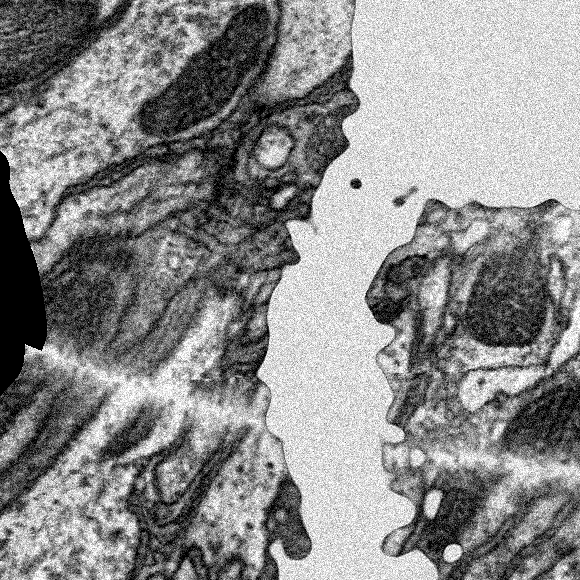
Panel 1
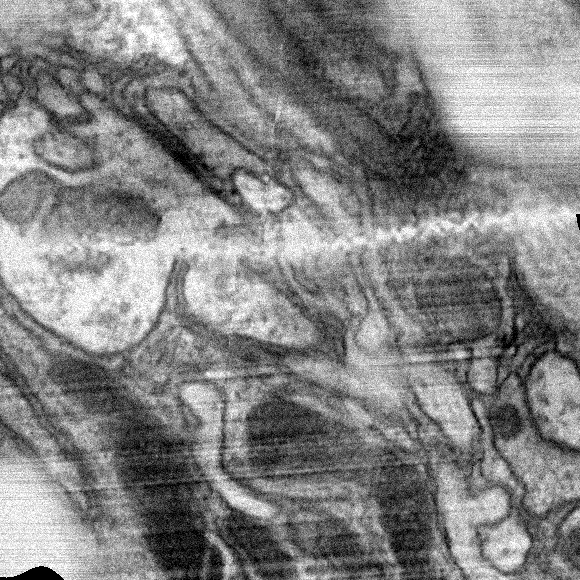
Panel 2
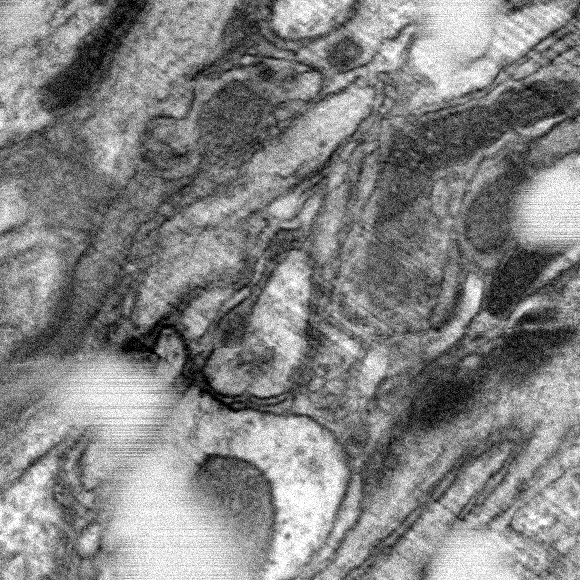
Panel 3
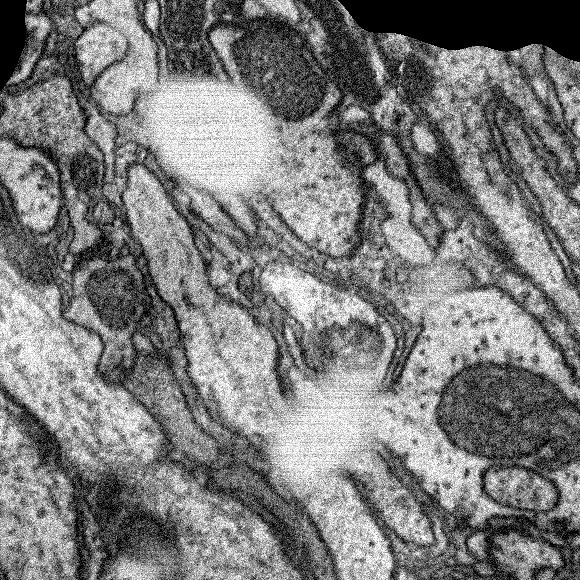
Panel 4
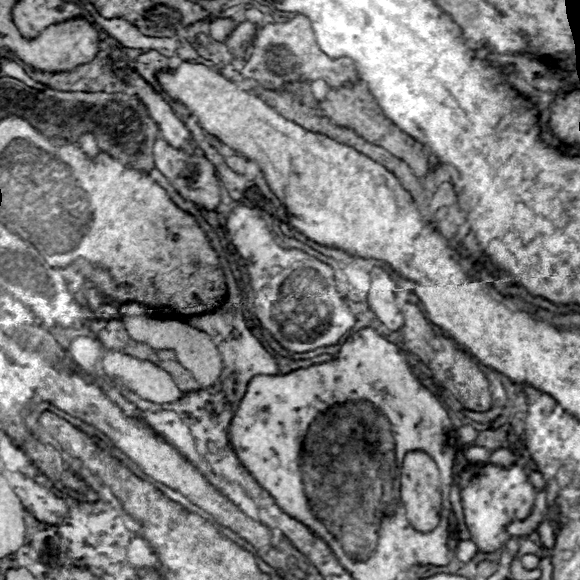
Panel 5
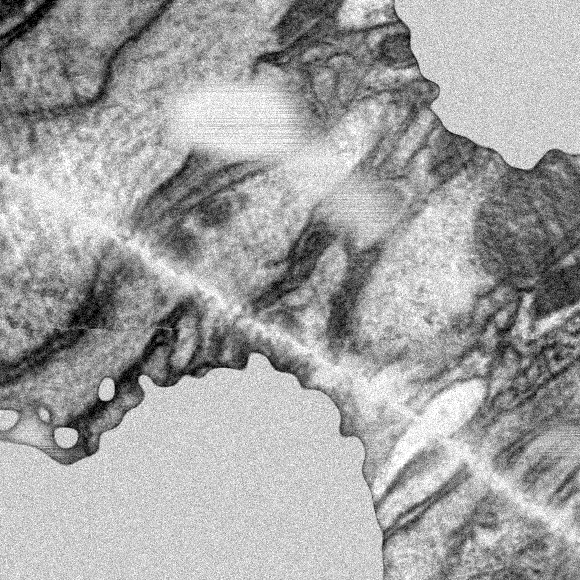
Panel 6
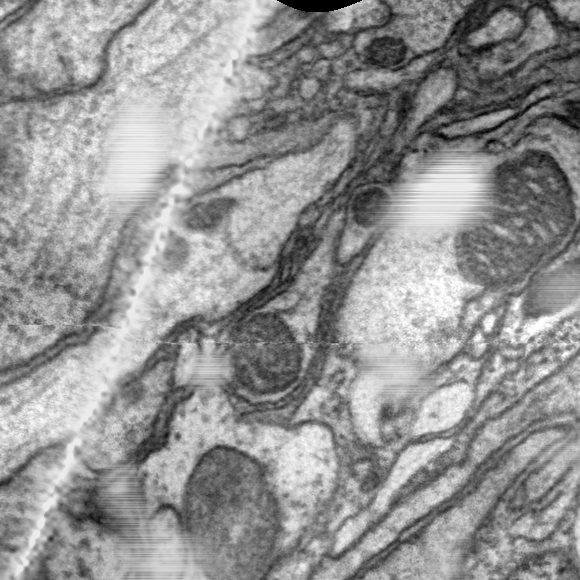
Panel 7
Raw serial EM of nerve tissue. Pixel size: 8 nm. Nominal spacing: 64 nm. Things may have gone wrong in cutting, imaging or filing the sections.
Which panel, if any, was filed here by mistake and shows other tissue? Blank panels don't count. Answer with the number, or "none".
none

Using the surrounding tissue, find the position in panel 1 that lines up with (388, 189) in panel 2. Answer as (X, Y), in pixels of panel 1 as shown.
(250, 255)

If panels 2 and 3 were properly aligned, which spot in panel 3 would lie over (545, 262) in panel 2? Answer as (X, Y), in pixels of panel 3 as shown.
(181, 45)

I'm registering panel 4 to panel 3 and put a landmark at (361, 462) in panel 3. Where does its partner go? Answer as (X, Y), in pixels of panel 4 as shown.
(484, 269)

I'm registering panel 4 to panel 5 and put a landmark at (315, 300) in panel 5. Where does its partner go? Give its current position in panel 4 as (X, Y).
(344, 360)

